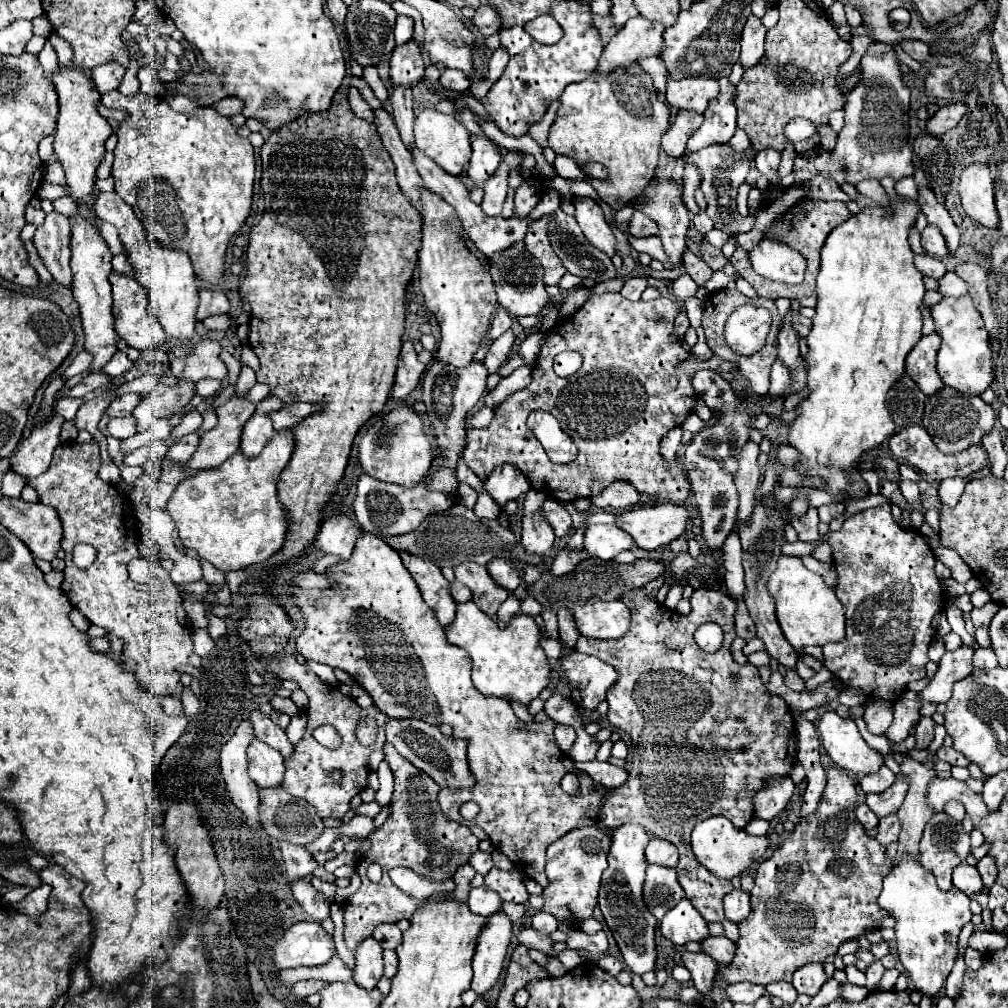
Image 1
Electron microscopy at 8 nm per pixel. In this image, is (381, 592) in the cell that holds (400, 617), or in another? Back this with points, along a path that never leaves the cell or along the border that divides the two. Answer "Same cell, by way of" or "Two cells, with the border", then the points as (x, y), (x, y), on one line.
Same cell, by way of (384, 608)

